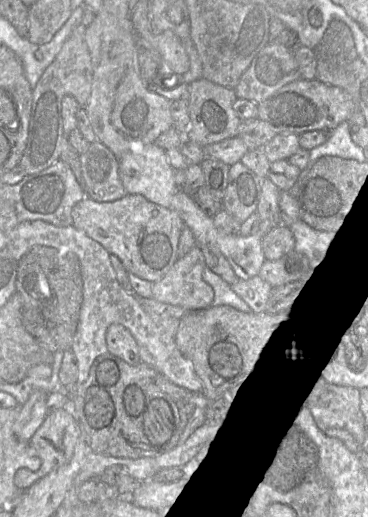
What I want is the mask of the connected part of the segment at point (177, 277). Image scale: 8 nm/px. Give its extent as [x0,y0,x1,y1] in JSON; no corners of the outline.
[152,245,213,311]

